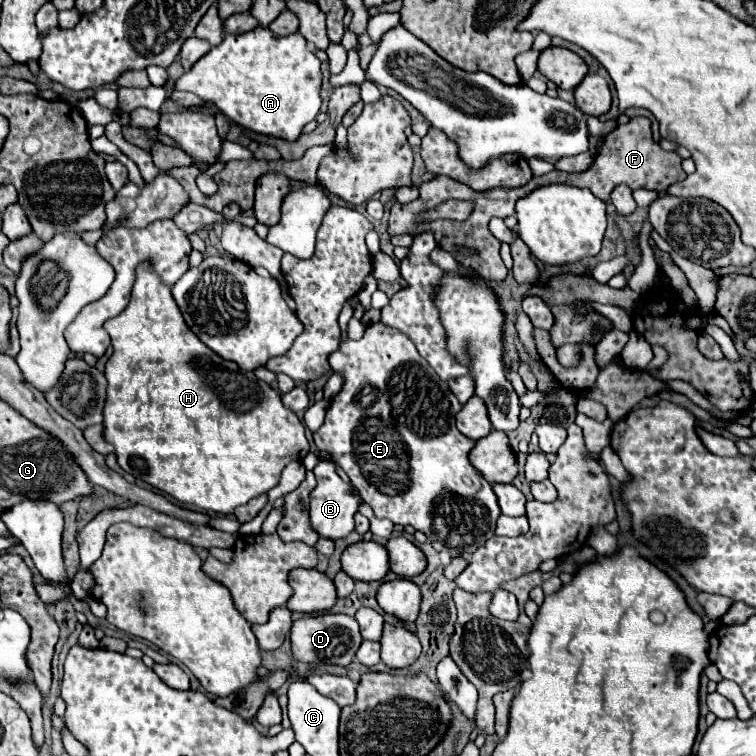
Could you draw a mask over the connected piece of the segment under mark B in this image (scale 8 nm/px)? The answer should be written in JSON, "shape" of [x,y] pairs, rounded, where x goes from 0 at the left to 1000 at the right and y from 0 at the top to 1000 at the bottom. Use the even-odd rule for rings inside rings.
{"shape":[[[423,610],[415,620],[415,628],[421,634],[421,642],[410,655],[410,689],[426,710],[439,713],[439,716],[452,713],[463,702],[468,702],[468,681],[474,679],[479,660],[476,660],[476,655],[471,655],[466,649],[466,644],[458,636],[450,634],[450,628],[444,626],[439,612]]]}

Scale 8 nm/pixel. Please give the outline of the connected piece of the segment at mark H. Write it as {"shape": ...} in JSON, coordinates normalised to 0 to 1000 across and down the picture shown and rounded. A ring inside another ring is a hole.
{"shape":[[[190,345],[188,351],[183,351],[183,364],[175,380],[175,396],[169,401],[169,406],[151,422],[143,422],[138,427],[138,435],[143,438],[143,443],[148,446],[148,459],[151,467],[140,480],[140,501],[143,501],[143,530],[138,536],[138,581],[146,583],[153,591],[153,602],[156,602],[156,615],[175,626],[177,631],[198,639],[201,644],[228,655],[233,663],[238,665],[251,665],[259,668],[265,673],[272,676],[283,676],[283,679],[294,679],[294,681],[304,681],[310,679],[312,671],[325,668],[331,660],[354,652],[360,644],[368,642],[370,636],[370,626],[373,620],[384,612],[384,610],[399,610],[407,597],[407,581],[405,581],[405,565],[397,557],[397,552],[384,544],[381,538],[376,538],[370,520],[362,517],[354,507],[339,501],[339,496],[333,491],[320,491],[315,483],[296,478],[294,472],[288,472],[286,467],[280,467],[243,427],[243,422],[238,419],[238,409],[225,388],[225,380],[217,377],[212,372],[212,366],[206,366],[201,351],[196,345]]]}

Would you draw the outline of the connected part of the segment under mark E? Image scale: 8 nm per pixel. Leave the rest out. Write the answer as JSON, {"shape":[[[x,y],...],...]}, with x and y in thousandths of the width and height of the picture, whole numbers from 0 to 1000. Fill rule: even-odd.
{"shape":[[[500,425],[484,435],[479,448],[455,451],[447,464],[437,467],[434,479],[438,488],[455,499],[455,509],[439,528],[426,565],[415,573],[418,591],[442,602],[442,610],[455,620],[500,687],[545,694],[566,710],[577,729],[593,726],[598,737],[622,734],[640,721],[653,708],[661,681],[656,655],[651,642],[619,610],[627,583],[614,578],[601,560],[611,536],[593,507],[582,504],[574,488],[556,472],[550,456],[526,435],[511,435]]]}

